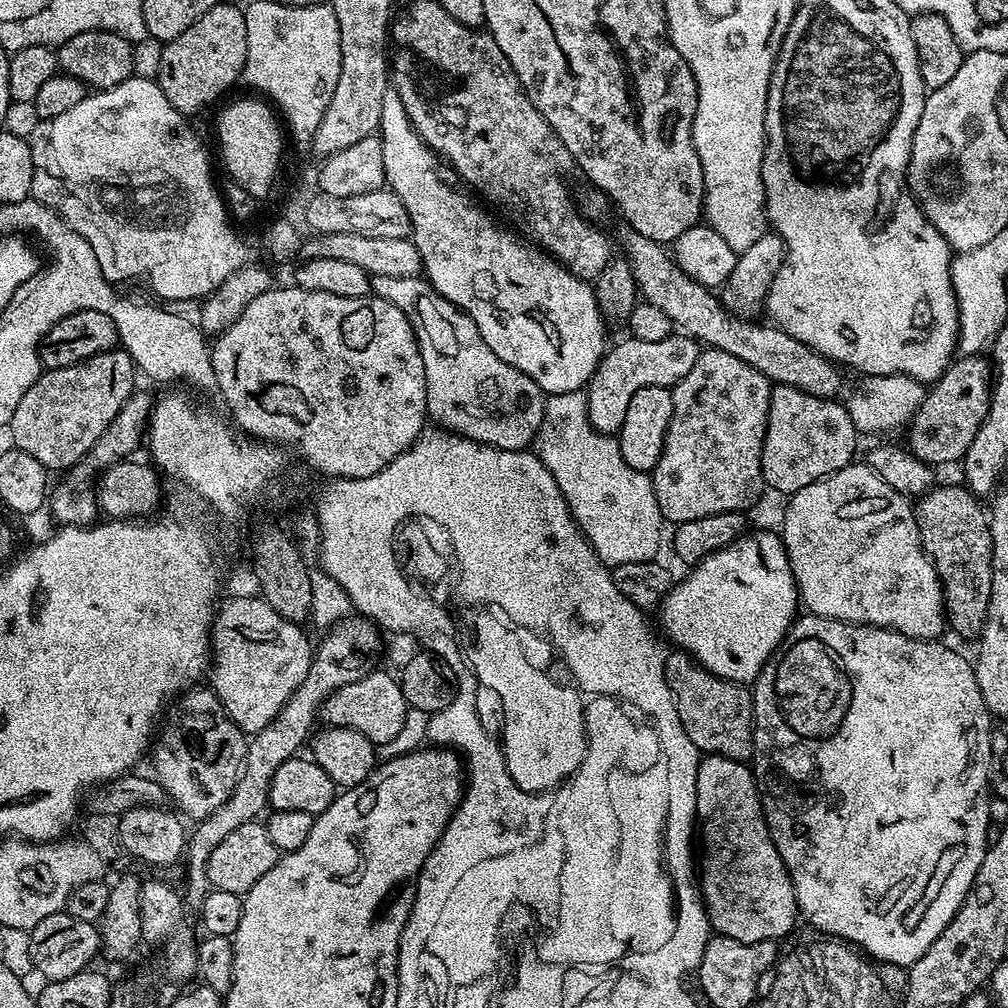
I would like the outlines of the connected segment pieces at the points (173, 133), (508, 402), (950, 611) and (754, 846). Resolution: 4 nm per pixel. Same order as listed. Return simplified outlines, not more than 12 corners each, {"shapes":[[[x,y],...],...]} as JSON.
{"shapes":[[[155,79],[26,138],[109,281],[199,301],[249,263]],[[415,279],[372,292],[432,328],[416,333],[428,416],[477,444],[527,449],[545,393]],[[975,492],[915,505],[946,620],[979,633],[992,593],[992,526]],[[705,755],[708,923],[738,942],[798,921],[747,763]]]}

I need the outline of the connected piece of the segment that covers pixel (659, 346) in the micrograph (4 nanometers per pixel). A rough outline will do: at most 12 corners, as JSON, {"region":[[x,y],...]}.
{"region":[[627,339],[586,386],[589,420],[617,433],[638,390],[675,386],[697,341]]}

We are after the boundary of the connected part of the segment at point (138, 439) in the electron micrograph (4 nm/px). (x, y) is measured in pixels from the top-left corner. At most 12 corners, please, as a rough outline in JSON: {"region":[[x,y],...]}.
{"region":[[153,397],[116,409],[87,456],[50,492],[64,526],[97,519],[94,477],[141,447]]}

